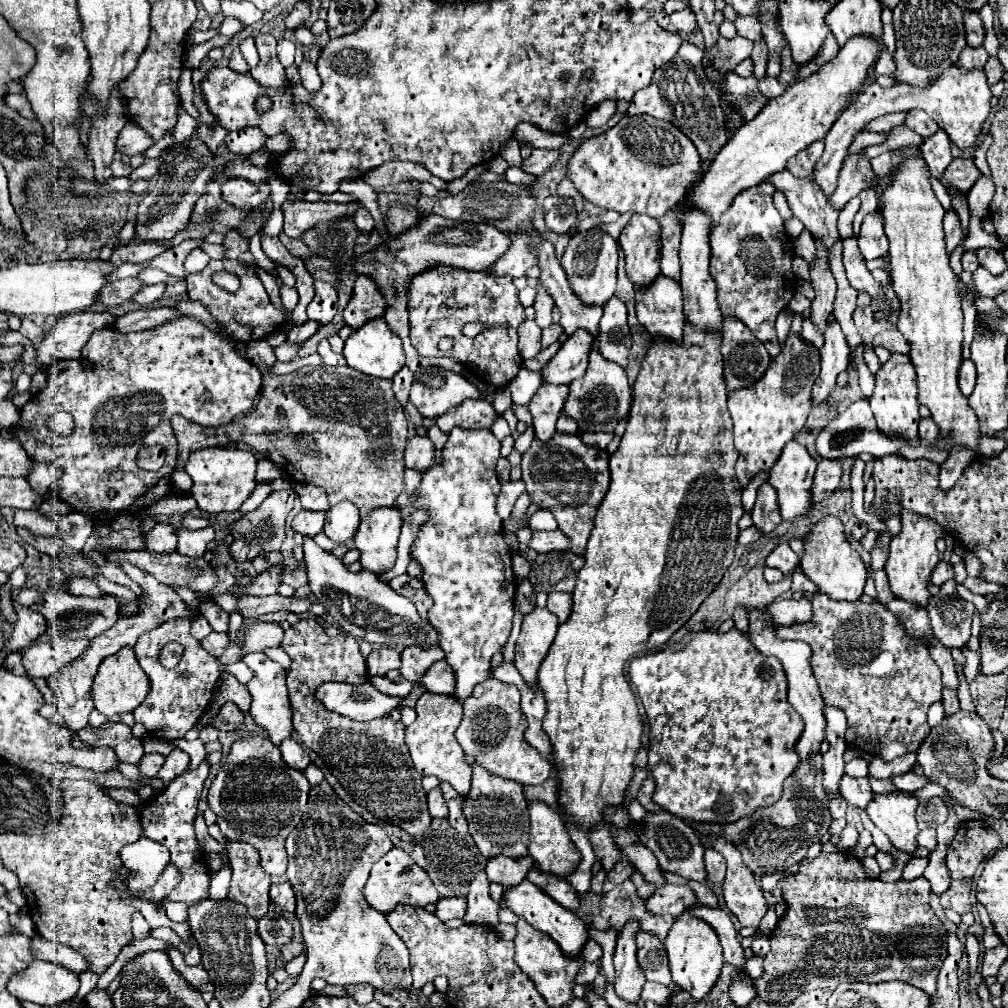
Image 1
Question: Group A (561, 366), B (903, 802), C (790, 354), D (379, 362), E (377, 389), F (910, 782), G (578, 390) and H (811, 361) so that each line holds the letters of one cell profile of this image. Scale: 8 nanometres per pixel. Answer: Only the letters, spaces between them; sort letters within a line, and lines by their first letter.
A
B
C H
D
E
F
G

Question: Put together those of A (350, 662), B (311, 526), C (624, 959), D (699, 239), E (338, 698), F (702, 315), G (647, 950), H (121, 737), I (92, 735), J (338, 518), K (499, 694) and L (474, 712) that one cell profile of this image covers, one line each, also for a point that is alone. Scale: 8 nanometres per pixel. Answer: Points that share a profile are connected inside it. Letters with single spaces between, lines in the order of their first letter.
A
B
C
D F
E
G
H I
J
K L

